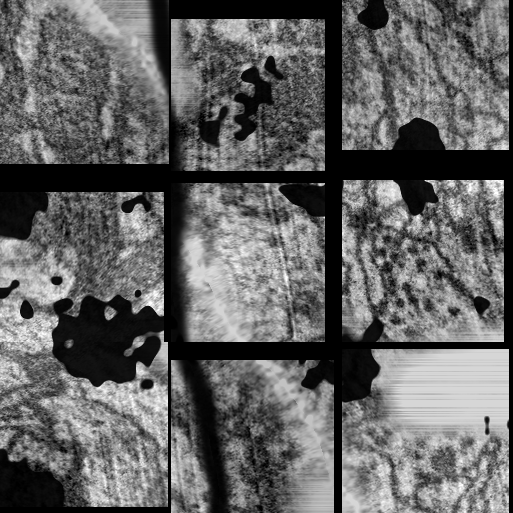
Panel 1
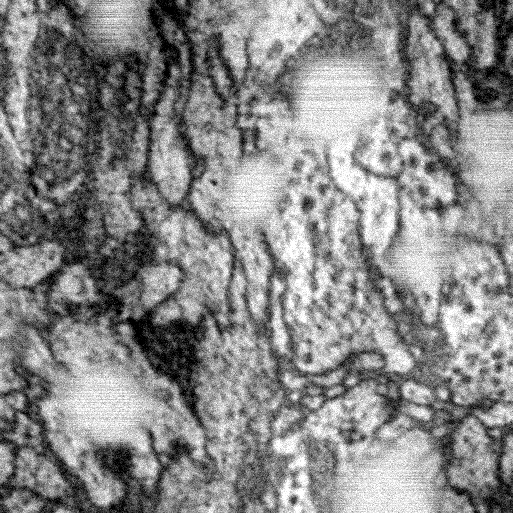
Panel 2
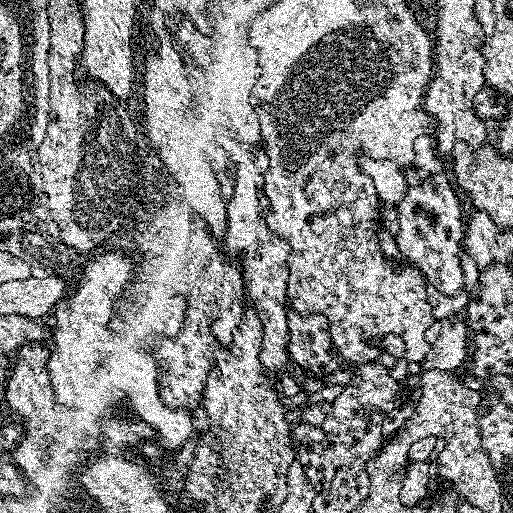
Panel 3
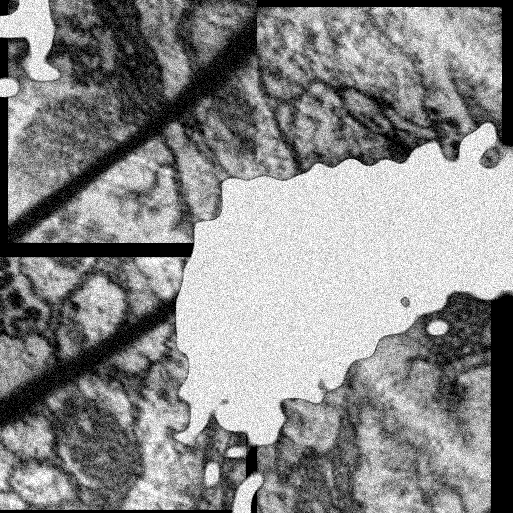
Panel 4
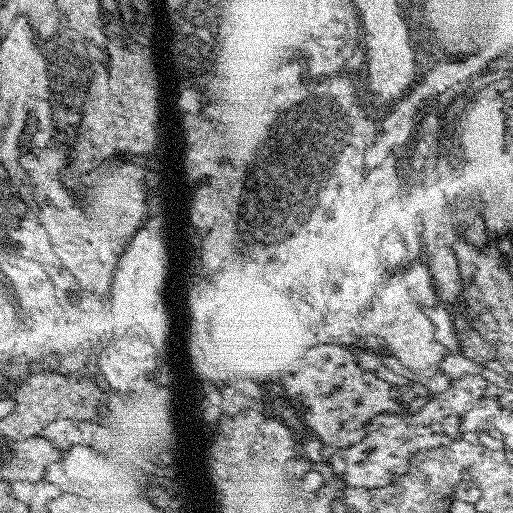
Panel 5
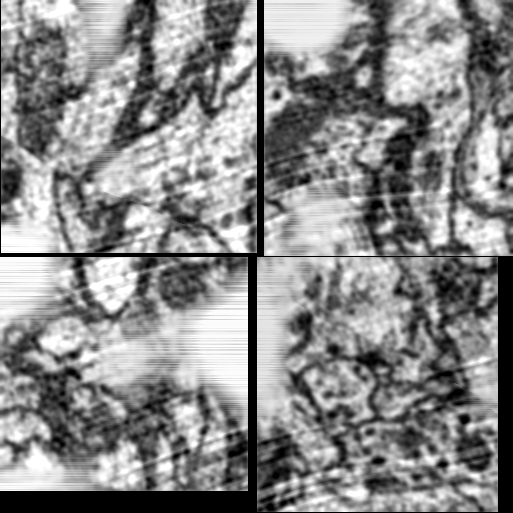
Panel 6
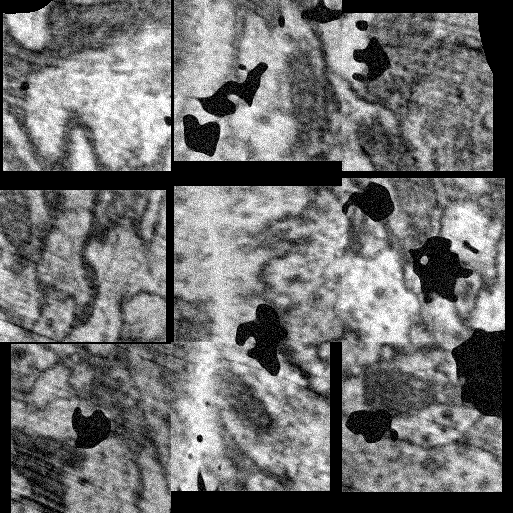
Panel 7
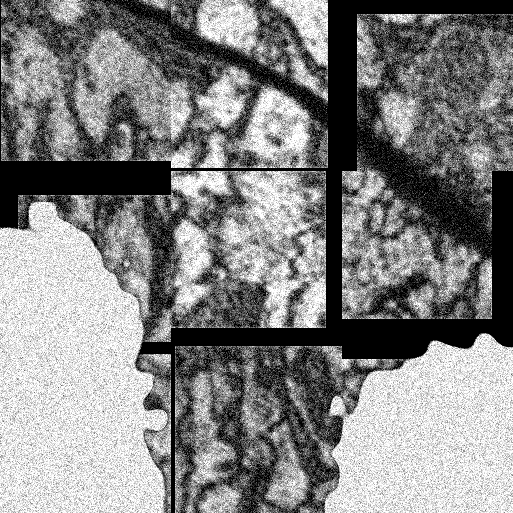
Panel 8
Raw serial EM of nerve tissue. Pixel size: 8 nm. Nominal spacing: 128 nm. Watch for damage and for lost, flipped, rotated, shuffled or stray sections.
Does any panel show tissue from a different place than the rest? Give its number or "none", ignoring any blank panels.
none

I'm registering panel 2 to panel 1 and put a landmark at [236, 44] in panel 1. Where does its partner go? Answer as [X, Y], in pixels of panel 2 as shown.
[286, 19]

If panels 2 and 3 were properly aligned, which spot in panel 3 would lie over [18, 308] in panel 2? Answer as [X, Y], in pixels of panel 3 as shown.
[29, 332]

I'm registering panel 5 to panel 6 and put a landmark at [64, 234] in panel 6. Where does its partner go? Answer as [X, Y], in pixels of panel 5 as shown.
[83, 247]

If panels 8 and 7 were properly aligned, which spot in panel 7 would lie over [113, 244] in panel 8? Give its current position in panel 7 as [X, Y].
[70, 275]

